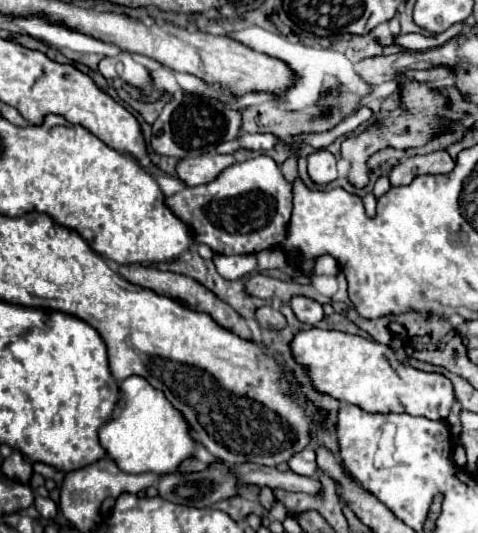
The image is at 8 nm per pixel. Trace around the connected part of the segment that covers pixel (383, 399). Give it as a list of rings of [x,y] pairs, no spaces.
[[[313,327],[295,335],[293,355],[309,369],[315,389],[329,393],[339,401],[359,405],[371,413],[409,413],[445,421],[457,401],[453,383],[445,375],[419,371],[399,361],[389,345],[381,345],[359,335]]]

